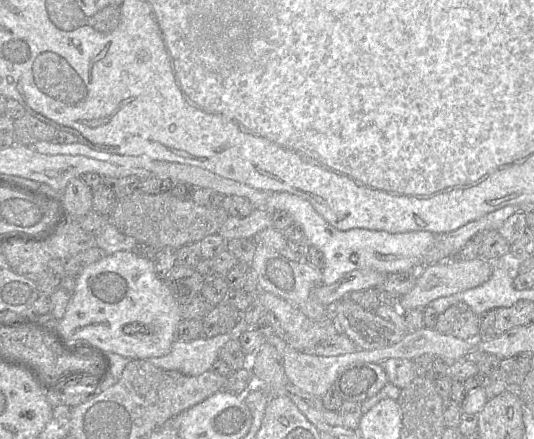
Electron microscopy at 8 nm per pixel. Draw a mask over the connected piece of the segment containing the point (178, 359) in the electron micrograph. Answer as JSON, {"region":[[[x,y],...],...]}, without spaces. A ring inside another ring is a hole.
{"region":[[[240,320],[236,326],[228,333],[214,336],[210,339],[198,338],[193,341],[175,340],[171,350],[164,356],[147,359],[154,366],[168,371],[177,371],[188,376],[198,376],[204,372],[210,371],[214,362],[219,358],[221,348],[232,339],[238,339],[240,335],[249,328],[255,328],[247,325],[244,320]]]}

